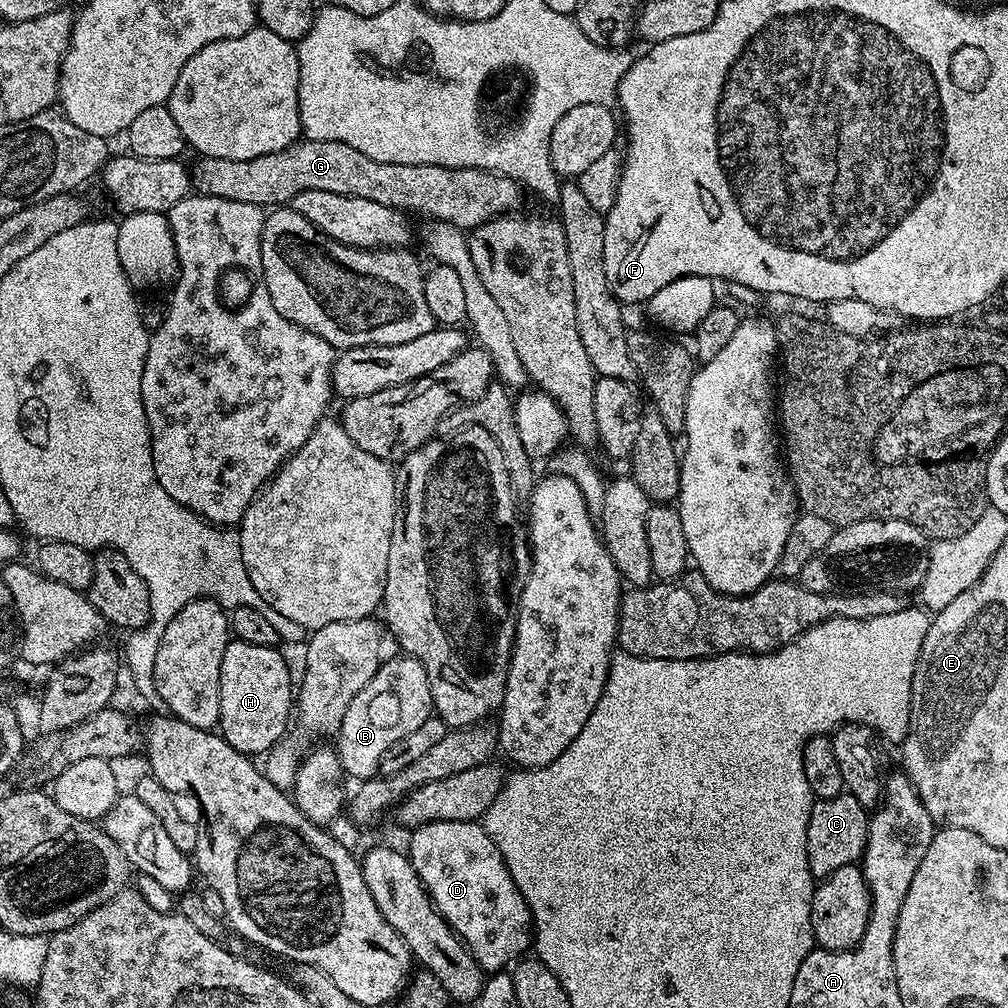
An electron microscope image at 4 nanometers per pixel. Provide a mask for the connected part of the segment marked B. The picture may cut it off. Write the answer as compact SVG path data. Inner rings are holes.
M396 654L393 660L385 659L375 678L358 690L354 702L346 706L346 718L342 718L342 726L334 737L334 747L345 773L356 782L373 779L380 772L386 750L406 738L406 734L418 730L433 712L430 682L426 670L422 670L422 662L403 654Z

